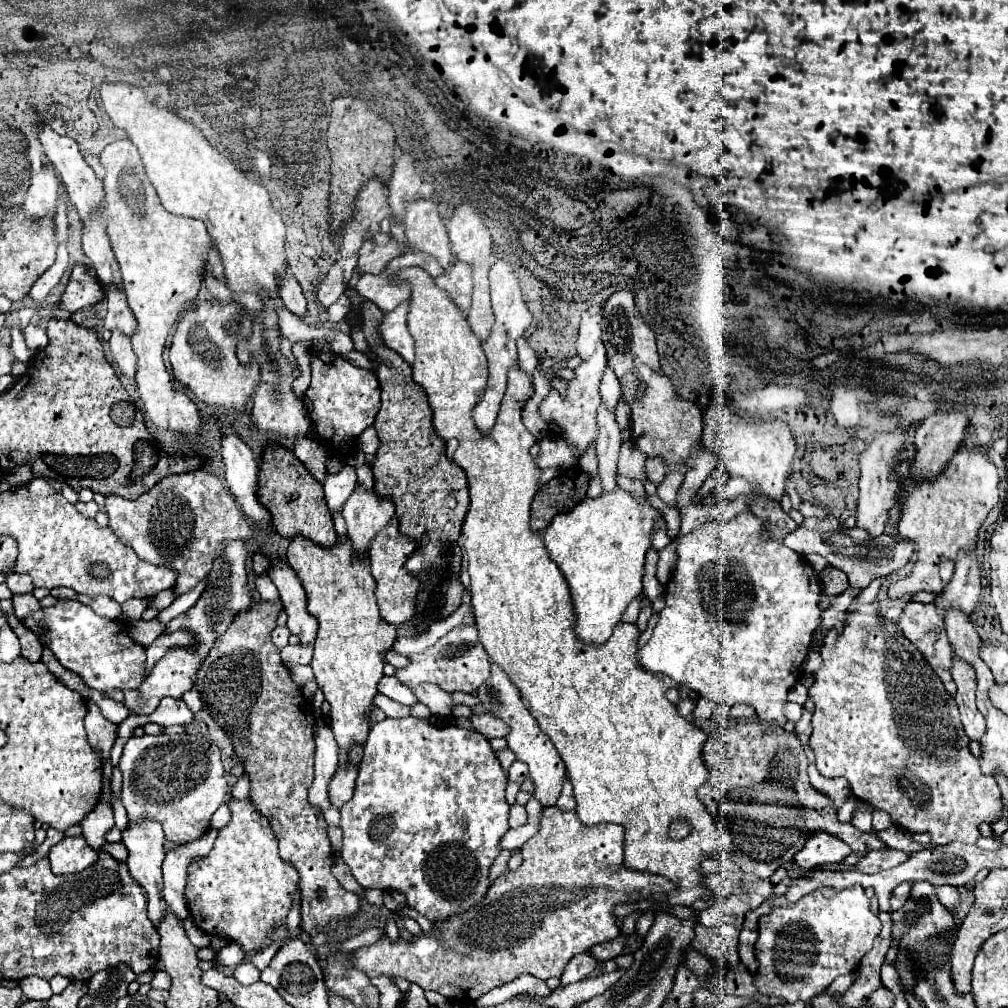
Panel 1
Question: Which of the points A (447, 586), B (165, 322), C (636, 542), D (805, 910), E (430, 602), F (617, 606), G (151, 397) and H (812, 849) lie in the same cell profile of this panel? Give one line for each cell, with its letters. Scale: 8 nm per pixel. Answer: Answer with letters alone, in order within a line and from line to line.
A E
B G
C F
D
H

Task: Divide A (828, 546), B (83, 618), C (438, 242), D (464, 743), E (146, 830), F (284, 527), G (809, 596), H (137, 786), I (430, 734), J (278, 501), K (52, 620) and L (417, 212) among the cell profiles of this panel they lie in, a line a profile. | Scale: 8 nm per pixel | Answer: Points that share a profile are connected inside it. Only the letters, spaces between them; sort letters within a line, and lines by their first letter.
A
B K
C L
D I
E
F J
G
H

